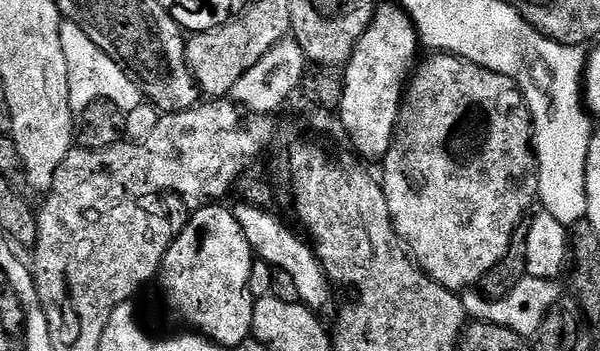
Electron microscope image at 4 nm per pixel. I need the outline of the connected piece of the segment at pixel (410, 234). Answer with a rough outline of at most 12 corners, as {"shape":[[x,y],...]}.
{"shape":[[437,52],[383,160],[395,232],[465,292],[538,201],[515,80]]}

